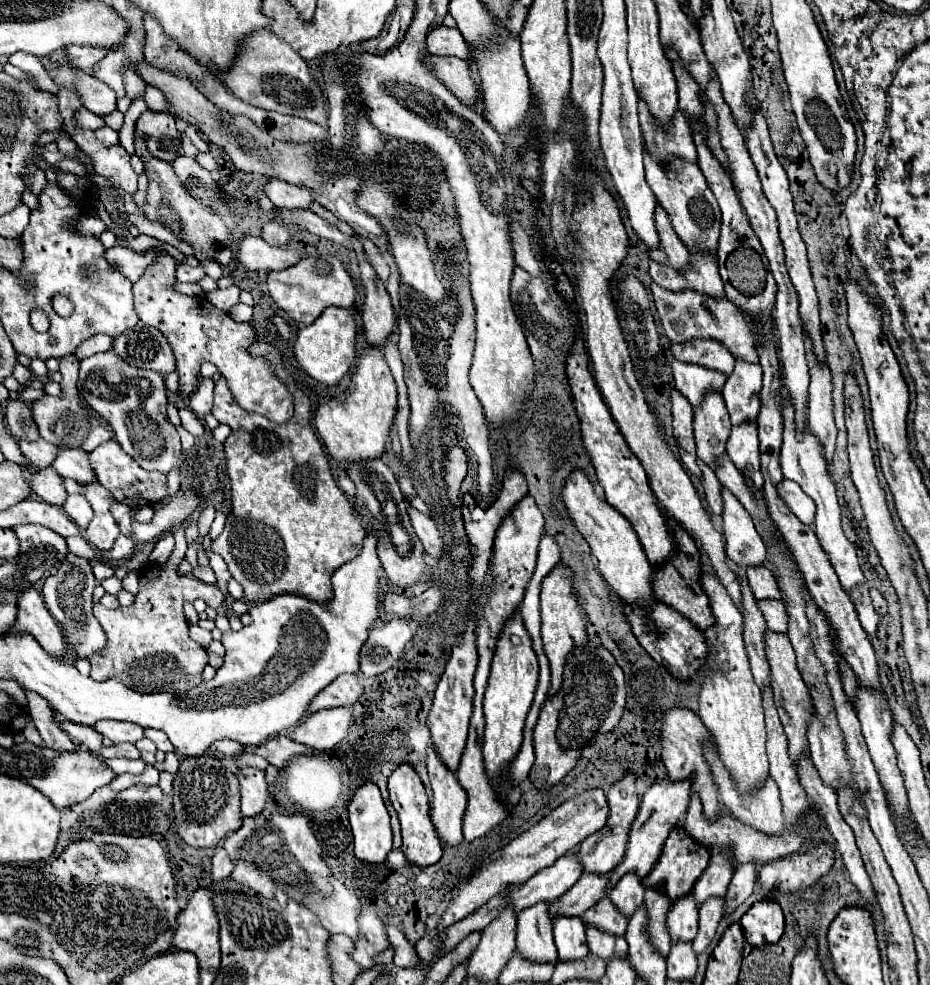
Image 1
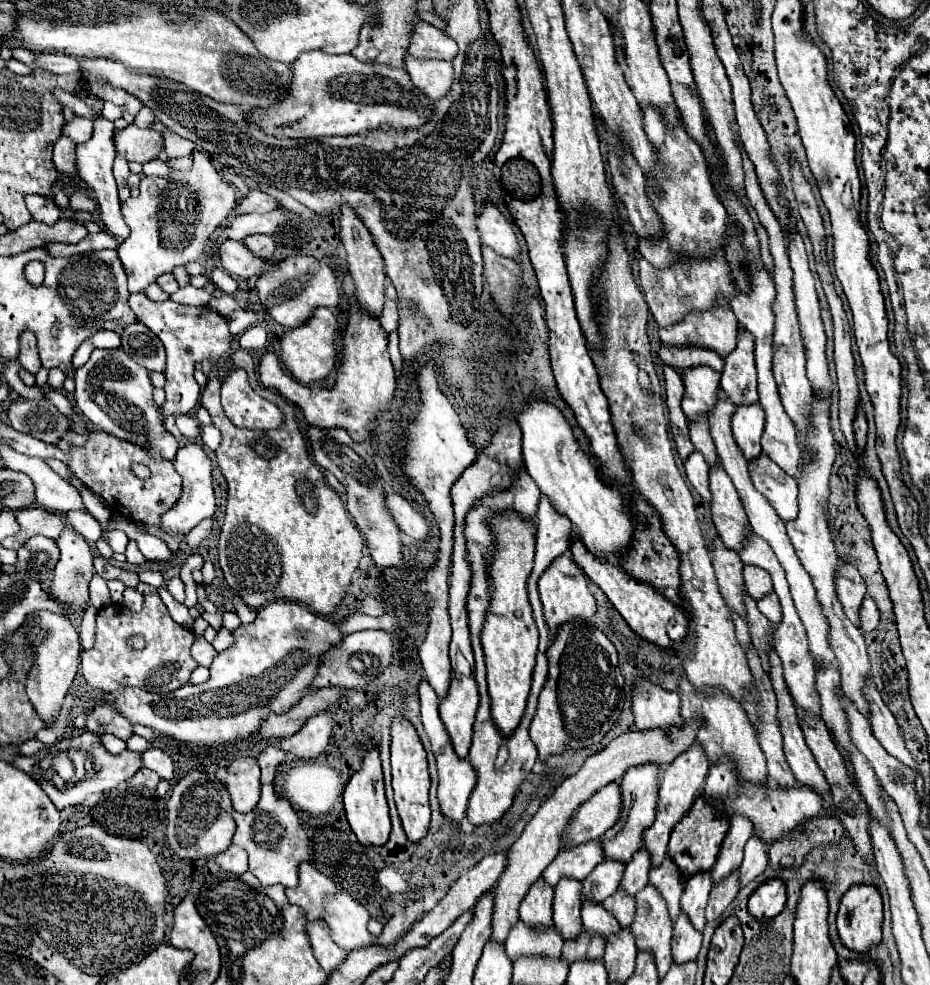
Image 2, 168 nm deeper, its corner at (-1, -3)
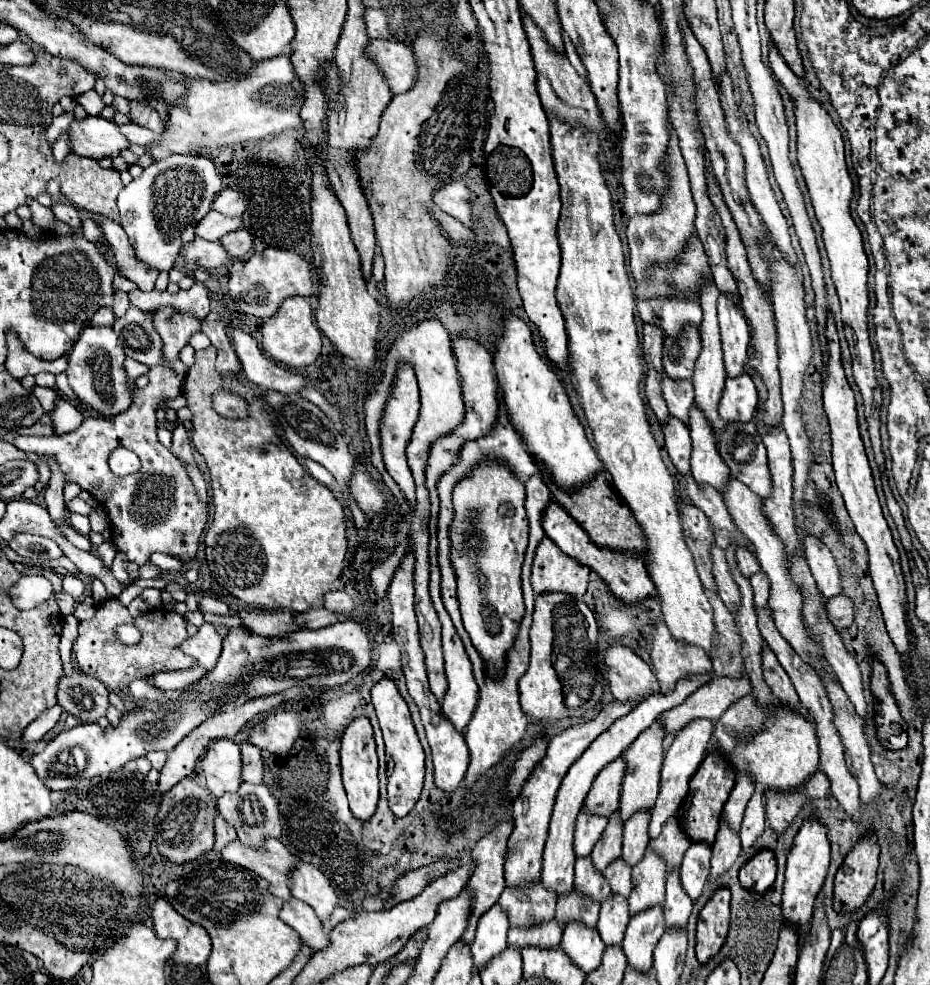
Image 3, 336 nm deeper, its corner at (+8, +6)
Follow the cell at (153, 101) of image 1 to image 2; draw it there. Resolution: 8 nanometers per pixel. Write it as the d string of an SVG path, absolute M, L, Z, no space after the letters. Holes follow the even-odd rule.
M144 106L138 114L136 114L136 118L134 118L134 124L136 126L152 126L154 124L154 112L148 108L148 106Z

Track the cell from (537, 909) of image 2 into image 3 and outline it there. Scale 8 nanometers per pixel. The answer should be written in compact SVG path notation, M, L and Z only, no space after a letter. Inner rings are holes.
M613 699L607 703L591 721L573 725L565 729L561 735L555 735L547 747L547 755L537 763L535 771L529 775L527 783L523 785L519 797L513 801L513 821L515 829L509 837L509 851L505 859L505 879L507 885L525 885L529 881L537 881L541 877L541 857L543 857L543 847L547 841L547 829L549 829L549 819L551 811L555 805L555 795L557 789L569 771L569 767L583 755L583 751L603 733L611 727L613 721L619 717L627 715L635 707L635 701L617 701Z

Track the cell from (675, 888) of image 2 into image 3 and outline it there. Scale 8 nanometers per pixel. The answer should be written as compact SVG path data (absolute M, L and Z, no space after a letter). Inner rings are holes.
M673 815L665 825L663 825L663 831L657 839L651 839L651 847L661 853L667 861L667 871L675 869L681 865L681 859L685 855L685 851L691 847L691 839L687 839L689 835L683 833L681 825L679 825L679 819L677 815Z

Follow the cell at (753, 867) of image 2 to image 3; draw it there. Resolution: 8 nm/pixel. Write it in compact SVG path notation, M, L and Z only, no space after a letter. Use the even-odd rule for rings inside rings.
M757 789L757 791L753 793L753 797L749 799L749 805L747 805L747 809L745 809L743 823L741 823L741 829L739 829L743 849L749 849L749 847L753 845L753 841L763 833L765 825L767 825L767 817L765 817L763 793Z

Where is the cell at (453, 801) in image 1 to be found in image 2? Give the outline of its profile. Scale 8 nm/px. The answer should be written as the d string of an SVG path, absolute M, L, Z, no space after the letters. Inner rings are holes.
M426 680L420 682L420 710L422 710L422 724L424 724L424 732L430 740L432 752L436 754L436 764L438 764L438 802L440 802L440 810L442 814L454 822L454 826L460 826L462 818L466 816L466 808L468 808L468 800L470 794L474 790L476 784L476 772L470 766L470 762L464 758L456 758L456 752L452 750L452 742L448 738L448 732L444 730L444 724L440 722L438 716L438 696L436 692L430 688L430 684Z

